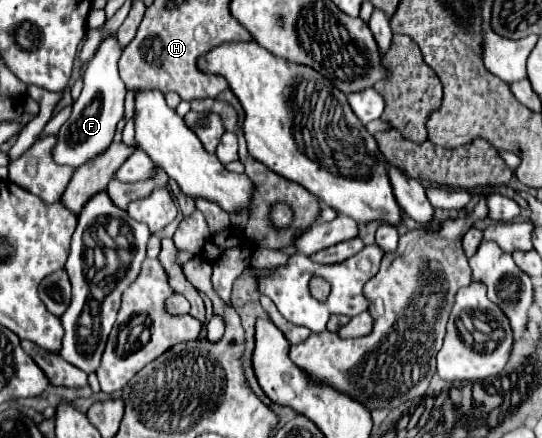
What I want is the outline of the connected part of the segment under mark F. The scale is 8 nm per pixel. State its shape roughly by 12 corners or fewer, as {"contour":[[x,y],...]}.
{"contour":[[109,37],[51,151],[81,167],[113,143],[127,87]]}

